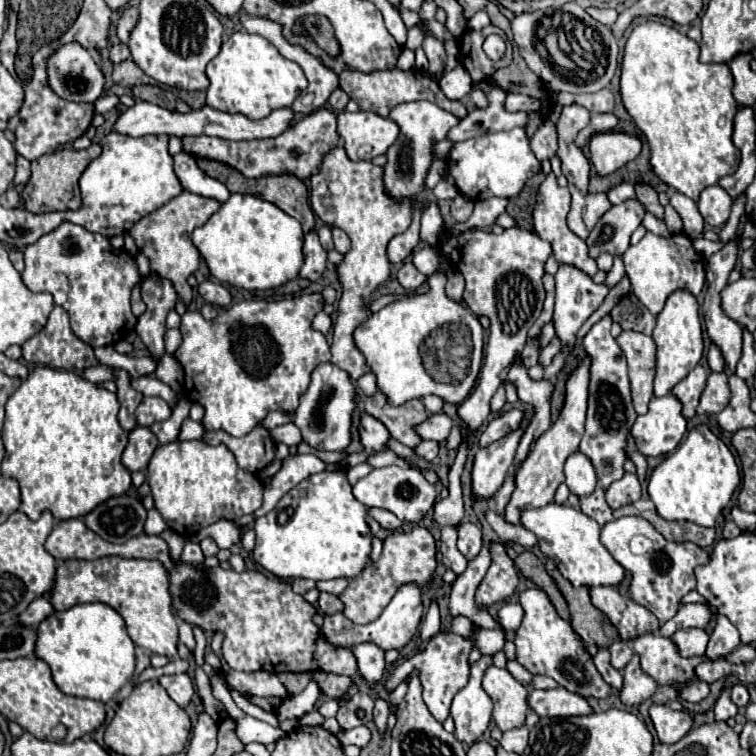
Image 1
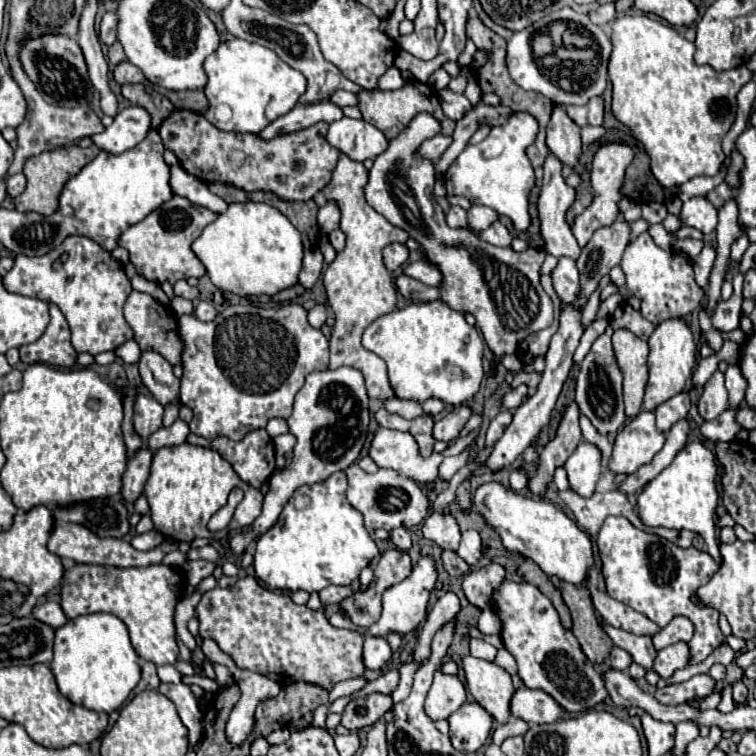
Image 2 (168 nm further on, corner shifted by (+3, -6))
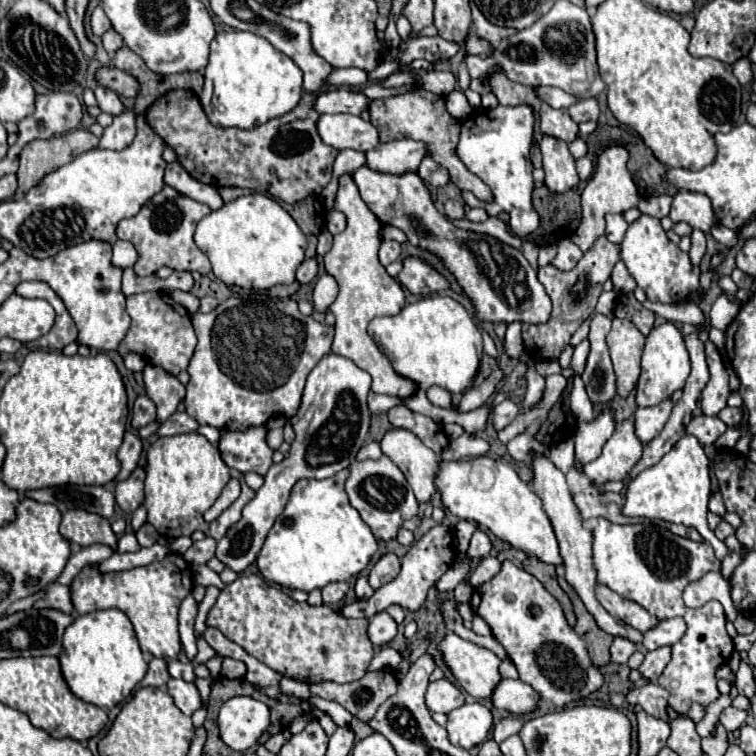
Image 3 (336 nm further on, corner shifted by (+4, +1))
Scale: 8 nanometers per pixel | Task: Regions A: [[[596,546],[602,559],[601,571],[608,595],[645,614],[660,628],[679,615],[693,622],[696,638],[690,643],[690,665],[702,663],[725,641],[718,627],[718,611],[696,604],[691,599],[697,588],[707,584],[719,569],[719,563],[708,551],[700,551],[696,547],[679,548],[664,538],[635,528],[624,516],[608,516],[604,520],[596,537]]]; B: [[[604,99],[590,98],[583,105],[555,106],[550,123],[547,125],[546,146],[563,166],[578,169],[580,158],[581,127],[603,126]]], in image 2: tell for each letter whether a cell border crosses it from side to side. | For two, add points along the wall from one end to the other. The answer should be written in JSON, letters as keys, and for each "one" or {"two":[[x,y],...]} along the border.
{"A":"one","B":{"two":[[564,106],[567,115],[580,127]]}}

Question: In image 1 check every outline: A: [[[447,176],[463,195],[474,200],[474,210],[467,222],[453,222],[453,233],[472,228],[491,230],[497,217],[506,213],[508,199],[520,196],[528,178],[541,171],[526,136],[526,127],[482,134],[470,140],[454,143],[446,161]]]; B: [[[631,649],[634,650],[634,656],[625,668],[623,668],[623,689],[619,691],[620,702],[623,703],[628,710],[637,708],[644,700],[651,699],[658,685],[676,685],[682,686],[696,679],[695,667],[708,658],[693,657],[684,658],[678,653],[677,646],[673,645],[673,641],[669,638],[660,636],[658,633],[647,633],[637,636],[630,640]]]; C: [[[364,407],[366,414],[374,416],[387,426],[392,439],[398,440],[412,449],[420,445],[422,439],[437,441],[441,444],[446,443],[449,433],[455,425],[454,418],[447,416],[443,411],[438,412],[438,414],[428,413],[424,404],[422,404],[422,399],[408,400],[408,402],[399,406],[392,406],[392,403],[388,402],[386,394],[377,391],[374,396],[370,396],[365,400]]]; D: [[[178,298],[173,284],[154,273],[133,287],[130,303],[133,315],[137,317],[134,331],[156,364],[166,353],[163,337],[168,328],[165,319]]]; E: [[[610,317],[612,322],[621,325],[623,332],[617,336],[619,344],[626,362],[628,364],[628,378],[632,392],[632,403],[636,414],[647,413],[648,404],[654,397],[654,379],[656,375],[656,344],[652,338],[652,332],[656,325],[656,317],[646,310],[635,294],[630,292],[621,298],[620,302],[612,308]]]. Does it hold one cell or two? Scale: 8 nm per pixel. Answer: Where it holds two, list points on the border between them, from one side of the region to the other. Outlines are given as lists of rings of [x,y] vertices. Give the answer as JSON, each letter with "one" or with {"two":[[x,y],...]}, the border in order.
{"A":{"two":[[507,199],[504,197],[488,197],[475,202]]},"B":{"two":[[634,653],[639,658],[640,667],[658,684]]},"C":{"two":[[430,414],[415,428],[422,438]]},"D":{"two":[[141,282],[140,293],[145,304],[145,310],[137,317]]},"E":{"two":[[623,330],[632,329],[651,335]]}}

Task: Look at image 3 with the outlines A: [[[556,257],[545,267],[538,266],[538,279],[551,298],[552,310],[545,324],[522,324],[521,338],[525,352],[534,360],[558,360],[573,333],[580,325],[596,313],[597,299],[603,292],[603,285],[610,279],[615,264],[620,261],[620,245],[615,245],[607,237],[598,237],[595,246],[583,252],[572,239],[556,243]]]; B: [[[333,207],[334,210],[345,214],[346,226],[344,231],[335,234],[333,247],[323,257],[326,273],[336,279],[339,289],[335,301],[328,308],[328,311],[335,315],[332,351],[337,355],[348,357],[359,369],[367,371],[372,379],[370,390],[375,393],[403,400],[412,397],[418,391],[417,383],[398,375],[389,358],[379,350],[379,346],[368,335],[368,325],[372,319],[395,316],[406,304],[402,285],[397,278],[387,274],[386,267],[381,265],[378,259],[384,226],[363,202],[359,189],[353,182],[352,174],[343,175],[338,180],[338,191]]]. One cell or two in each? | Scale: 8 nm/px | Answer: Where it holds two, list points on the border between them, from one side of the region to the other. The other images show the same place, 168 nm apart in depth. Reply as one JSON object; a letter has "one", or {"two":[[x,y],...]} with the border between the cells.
{"A":{"two":[[584,252],[571,269],[561,270],[552,263]]},"B":"one"}

